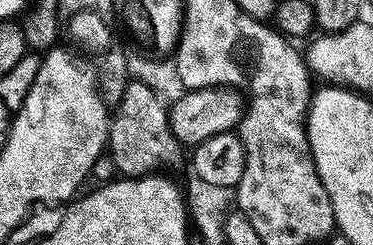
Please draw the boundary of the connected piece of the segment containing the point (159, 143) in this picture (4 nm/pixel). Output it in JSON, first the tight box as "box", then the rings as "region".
{"box":[108,81,187,178],"region":[[[130,81],[125,94],[111,118],[108,157],[113,157],[118,175],[125,178],[143,178],[158,172],[169,172],[172,166],[186,161],[187,150],[173,134],[170,107],[155,96],[155,92],[139,81]]]}

